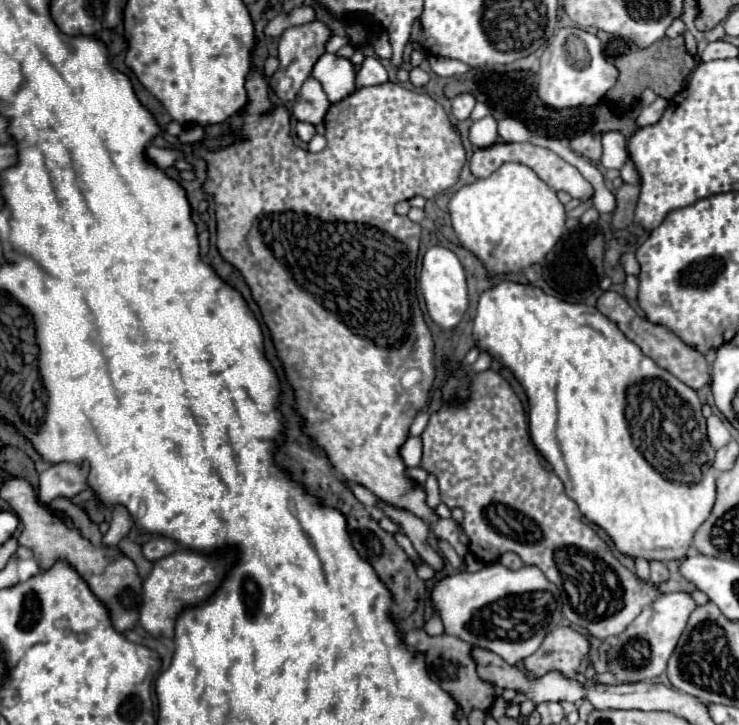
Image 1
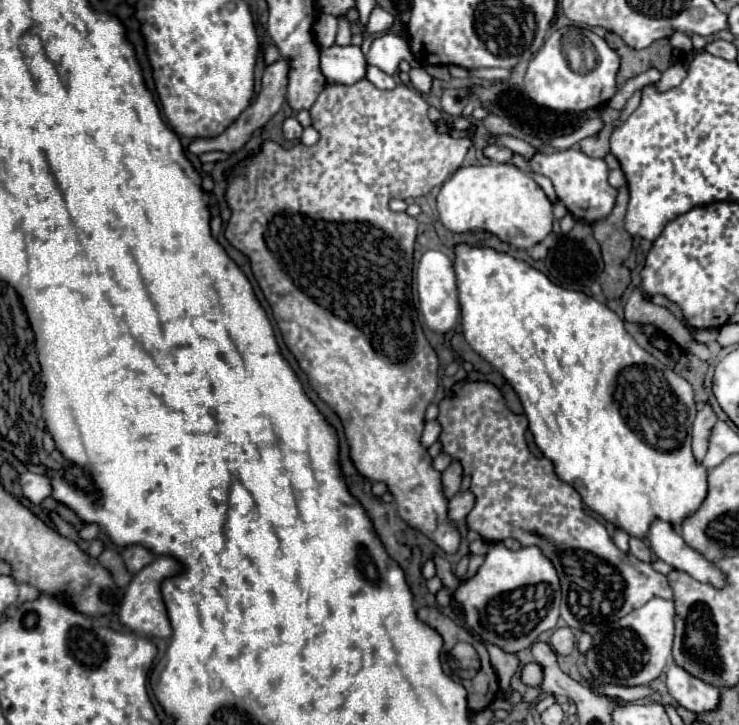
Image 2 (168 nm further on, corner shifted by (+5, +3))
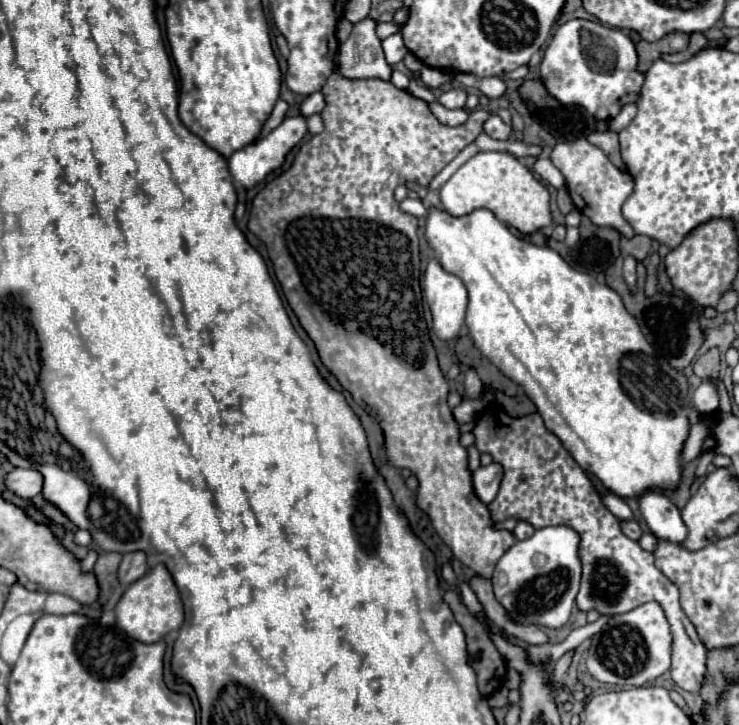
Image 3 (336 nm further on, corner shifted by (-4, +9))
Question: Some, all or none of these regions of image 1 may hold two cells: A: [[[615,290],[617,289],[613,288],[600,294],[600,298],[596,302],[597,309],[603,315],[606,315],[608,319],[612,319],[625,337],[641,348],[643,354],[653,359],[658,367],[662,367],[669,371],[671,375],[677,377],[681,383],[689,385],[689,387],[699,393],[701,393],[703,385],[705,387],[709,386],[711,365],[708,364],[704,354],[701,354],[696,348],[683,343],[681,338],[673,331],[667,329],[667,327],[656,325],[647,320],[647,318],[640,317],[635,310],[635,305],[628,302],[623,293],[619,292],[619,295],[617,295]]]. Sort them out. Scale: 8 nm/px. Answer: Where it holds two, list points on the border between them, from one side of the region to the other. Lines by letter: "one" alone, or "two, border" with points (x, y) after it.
A: one

